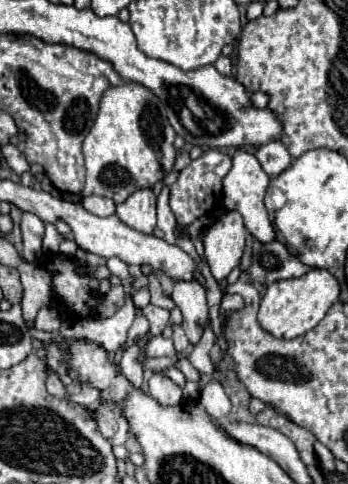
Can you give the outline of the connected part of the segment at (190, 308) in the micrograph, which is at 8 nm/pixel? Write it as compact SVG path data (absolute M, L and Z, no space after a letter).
M181 281L181 283L175 283L171 299L183 311L181 327L185 329L189 343L197 345L205 325L209 323L209 307L207 307L205 289L197 285L197 281Z

